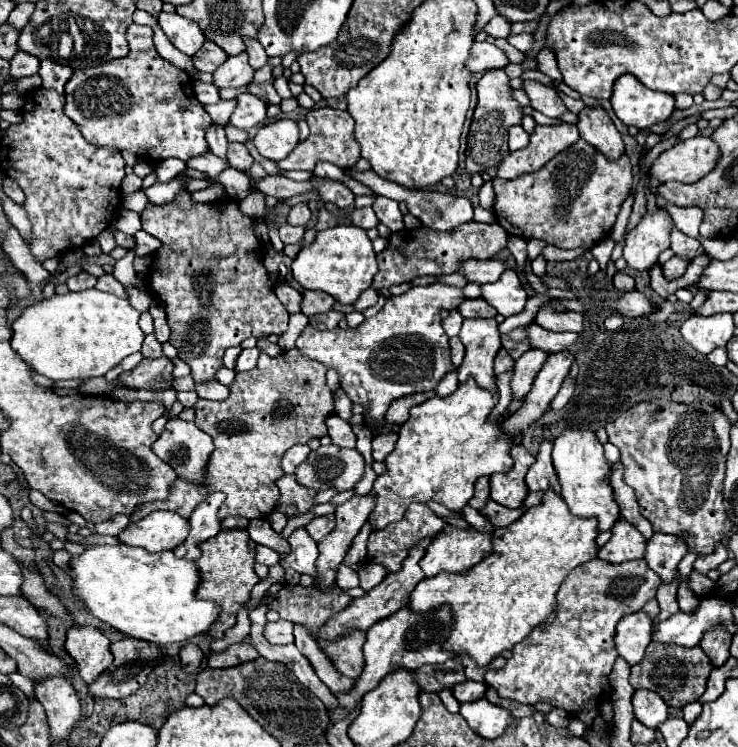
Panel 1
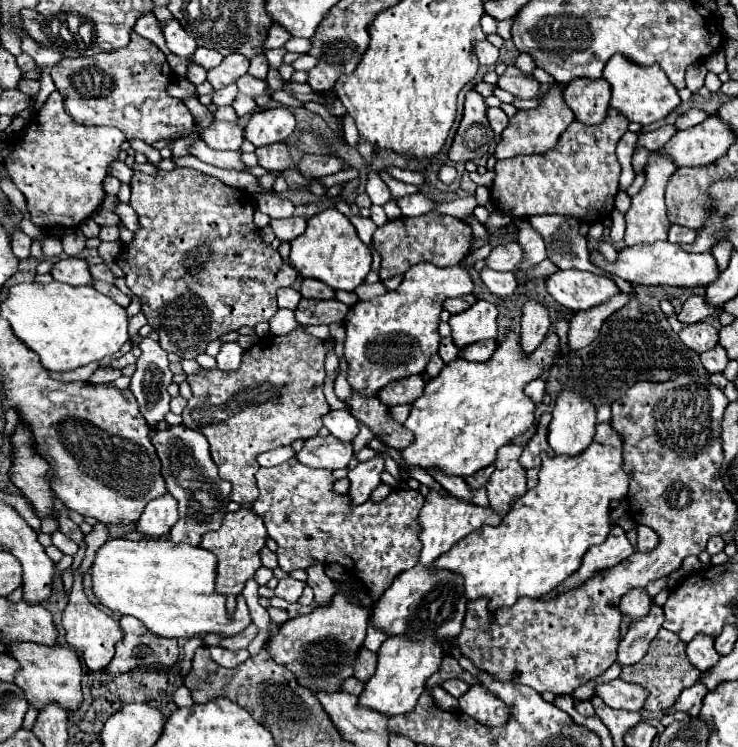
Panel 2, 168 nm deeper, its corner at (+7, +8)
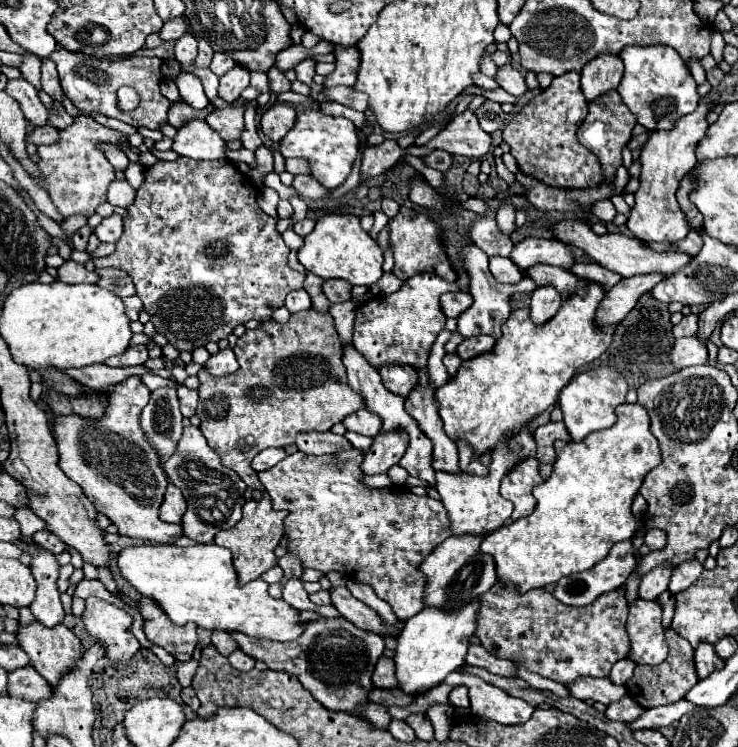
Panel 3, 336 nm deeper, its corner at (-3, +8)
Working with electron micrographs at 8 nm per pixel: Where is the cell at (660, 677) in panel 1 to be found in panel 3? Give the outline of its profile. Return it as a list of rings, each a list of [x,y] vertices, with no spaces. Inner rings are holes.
[[[666,629],[666,643],[670,647],[668,657],[660,665],[638,665],[634,669],[632,679],[626,683],[628,695],[638,705],[642,705],[644,709],[676,703],[676,701],[684,699],[684,695],[698,683],[698,675],[696,675],[696,669],[694,669],[694,649],[692,649],[692,645],[684,637],[680,637],[674,629]]]

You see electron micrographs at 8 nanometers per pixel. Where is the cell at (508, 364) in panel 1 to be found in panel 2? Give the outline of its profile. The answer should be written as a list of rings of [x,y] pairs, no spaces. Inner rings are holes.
[[[494,339],[478,341],[476,345],[468,345],[468,349],[460,349],[460,357],[468,359],[468,361],[488,361],[488,357],[492,357],[494,349],[496,349]]]

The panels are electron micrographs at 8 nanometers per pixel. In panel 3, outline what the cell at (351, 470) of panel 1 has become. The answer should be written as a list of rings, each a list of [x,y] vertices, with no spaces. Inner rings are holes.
[[[332,431],[302,433],[302,435],[298,435],[296,447],[302,453],[308,453],[308,455],[330,455],[330,453],[340,453],[340,451],[354,449],[352,443],[344,435],[334,435]]]

